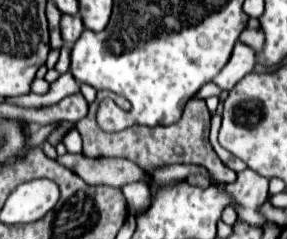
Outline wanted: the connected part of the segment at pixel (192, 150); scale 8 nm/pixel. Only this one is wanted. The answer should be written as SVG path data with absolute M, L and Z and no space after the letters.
M98 92L94 104L90 106L88 116L84 116L76 126L82 130L84 140L84 152L88 156L122 156L132 162L136 162L140 168L156 168L166 164L200 164L212 172L216 180L224 180L226 184L236 180L236 172L232 172L228 166L222 164L222 160L216 156L214 148L208 142L208 130L210 130L210 112L206 108L206 102L200 98L190 98L182 118L172 126L132 126L122 132L108 134L98 128L96 124L96 104L100 104L102 96L112 96L112 92Z

